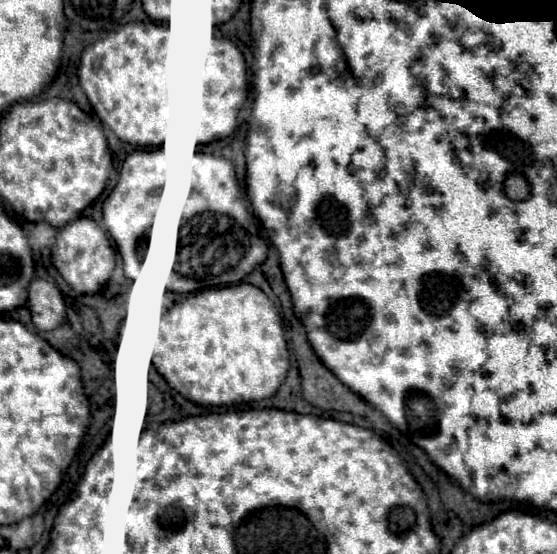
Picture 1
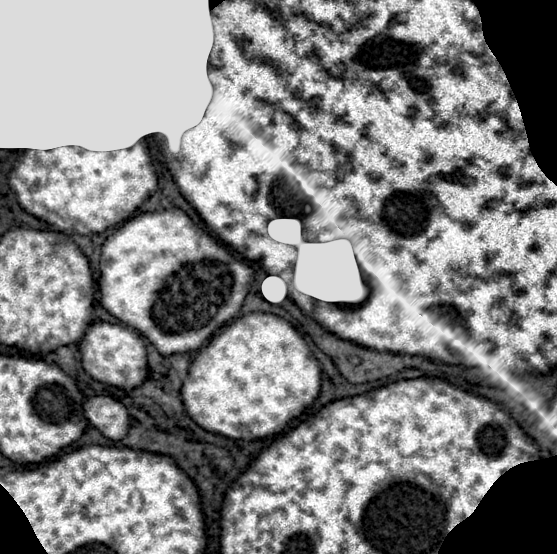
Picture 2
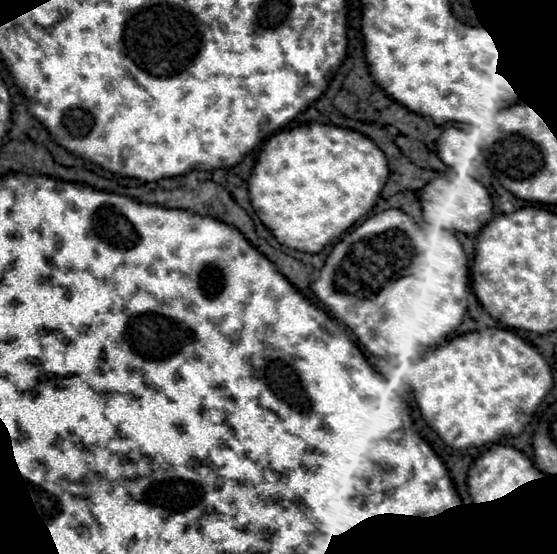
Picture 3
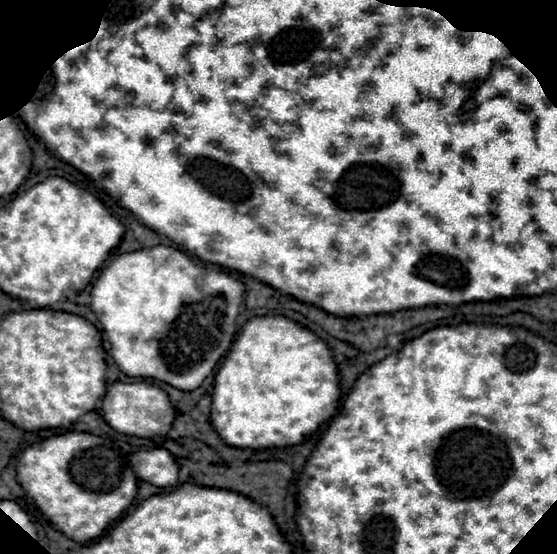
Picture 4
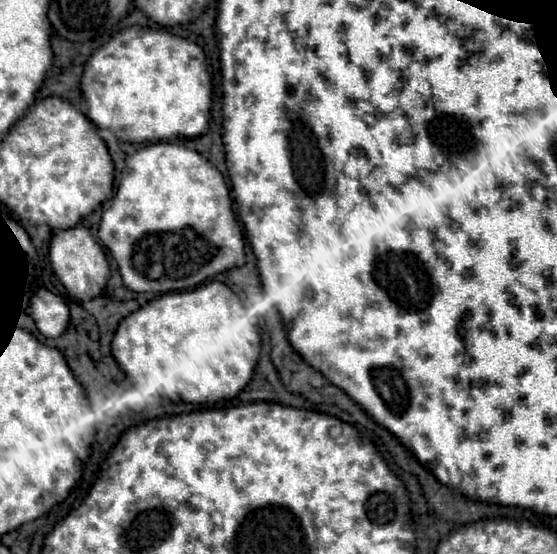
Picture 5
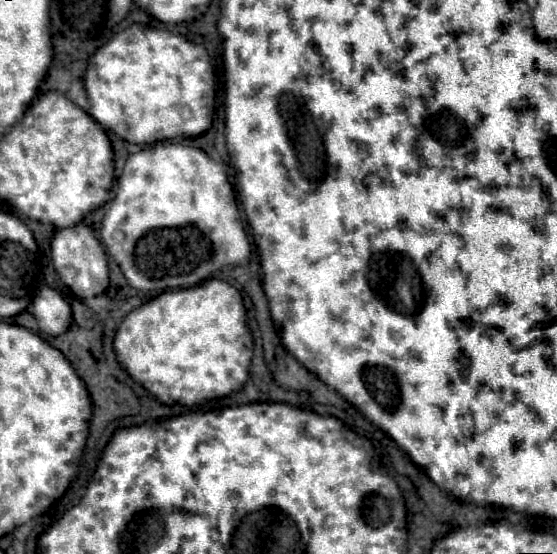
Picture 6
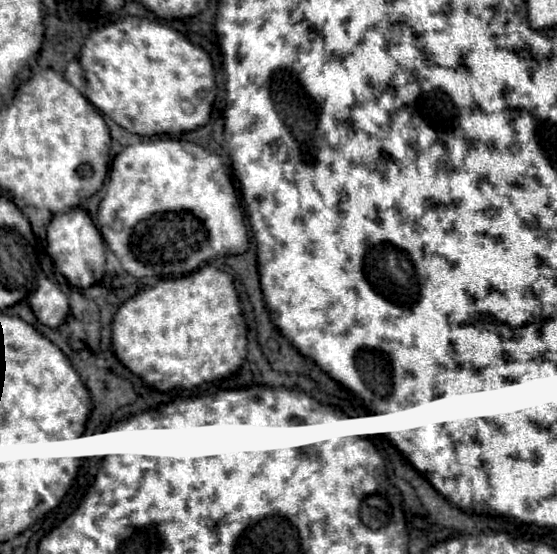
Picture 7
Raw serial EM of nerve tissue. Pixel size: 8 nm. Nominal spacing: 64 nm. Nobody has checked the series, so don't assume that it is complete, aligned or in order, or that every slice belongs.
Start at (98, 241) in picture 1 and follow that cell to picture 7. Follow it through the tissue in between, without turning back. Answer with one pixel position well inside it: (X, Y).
(78, 251)

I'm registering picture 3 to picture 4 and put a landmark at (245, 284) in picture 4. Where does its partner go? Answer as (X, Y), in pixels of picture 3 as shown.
(310, 287)

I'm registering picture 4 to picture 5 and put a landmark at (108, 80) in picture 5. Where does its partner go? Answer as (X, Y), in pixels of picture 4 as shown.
(19, 270)

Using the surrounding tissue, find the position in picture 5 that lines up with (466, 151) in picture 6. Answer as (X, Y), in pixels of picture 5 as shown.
(462, 154)

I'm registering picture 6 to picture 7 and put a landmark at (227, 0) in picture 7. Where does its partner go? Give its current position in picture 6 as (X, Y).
(228, 3)

